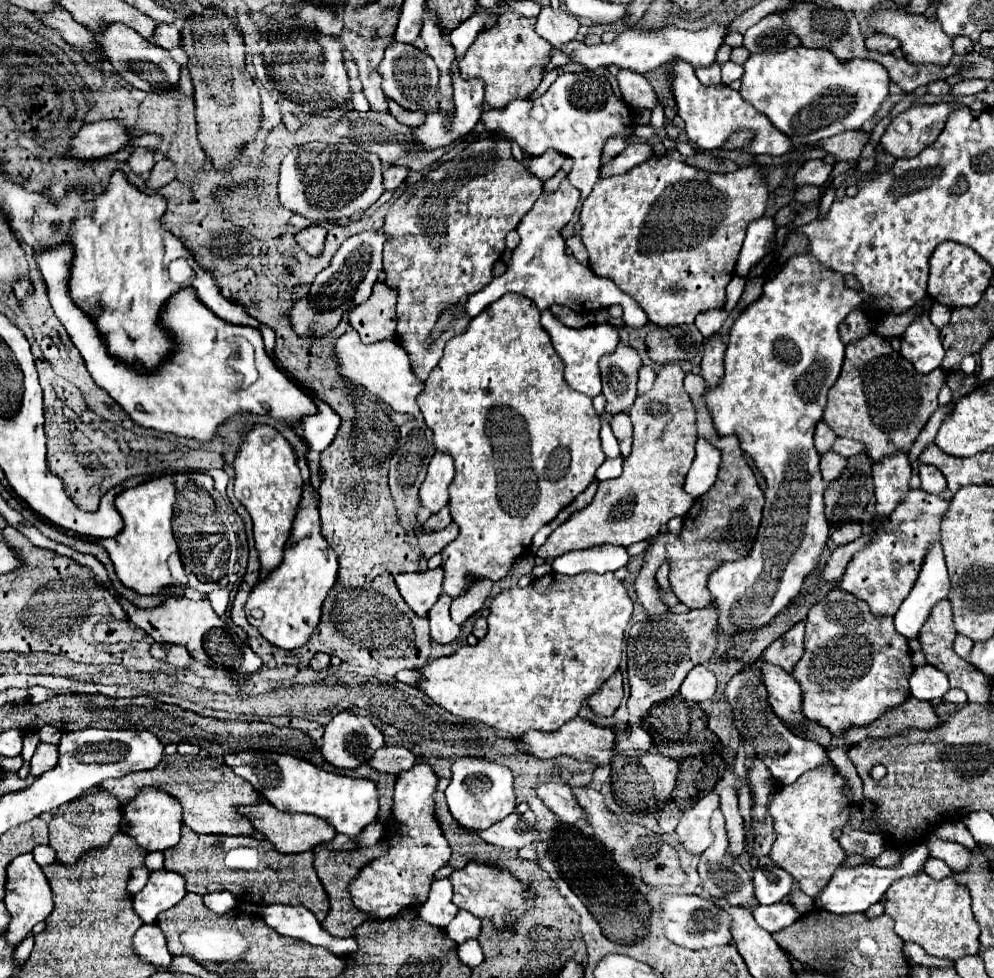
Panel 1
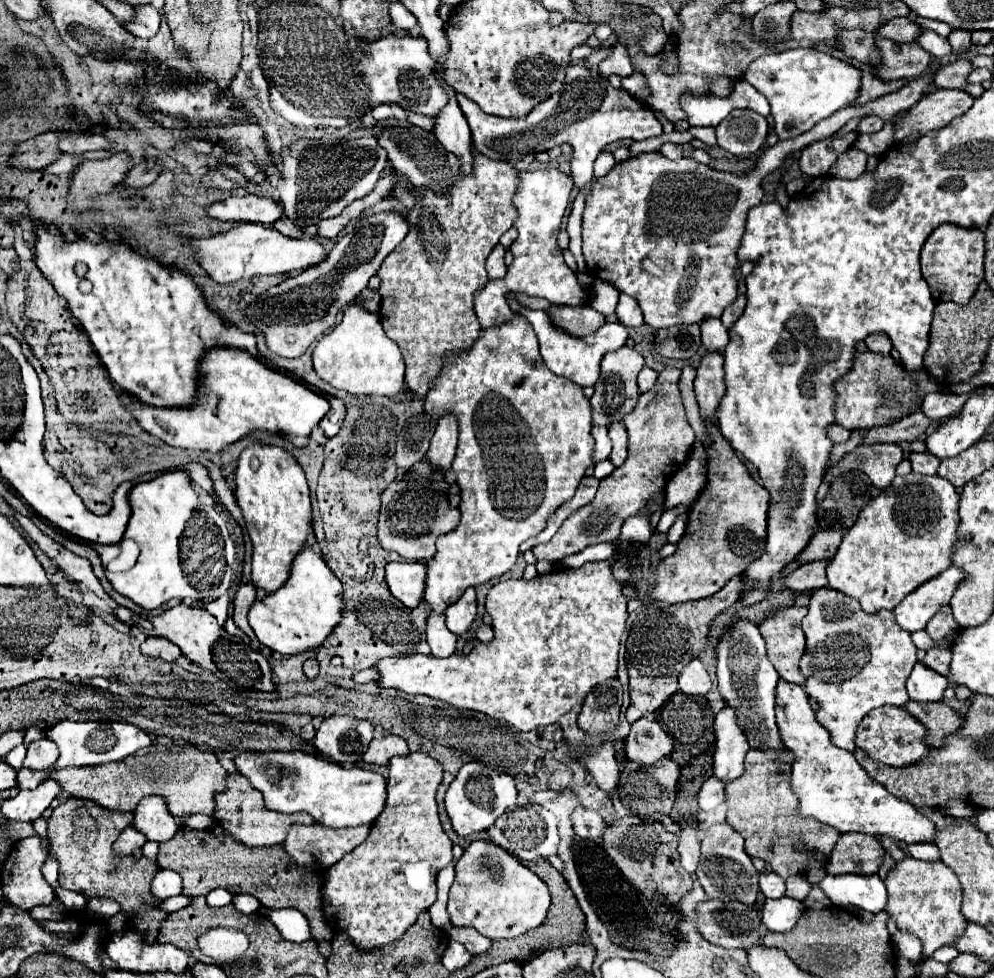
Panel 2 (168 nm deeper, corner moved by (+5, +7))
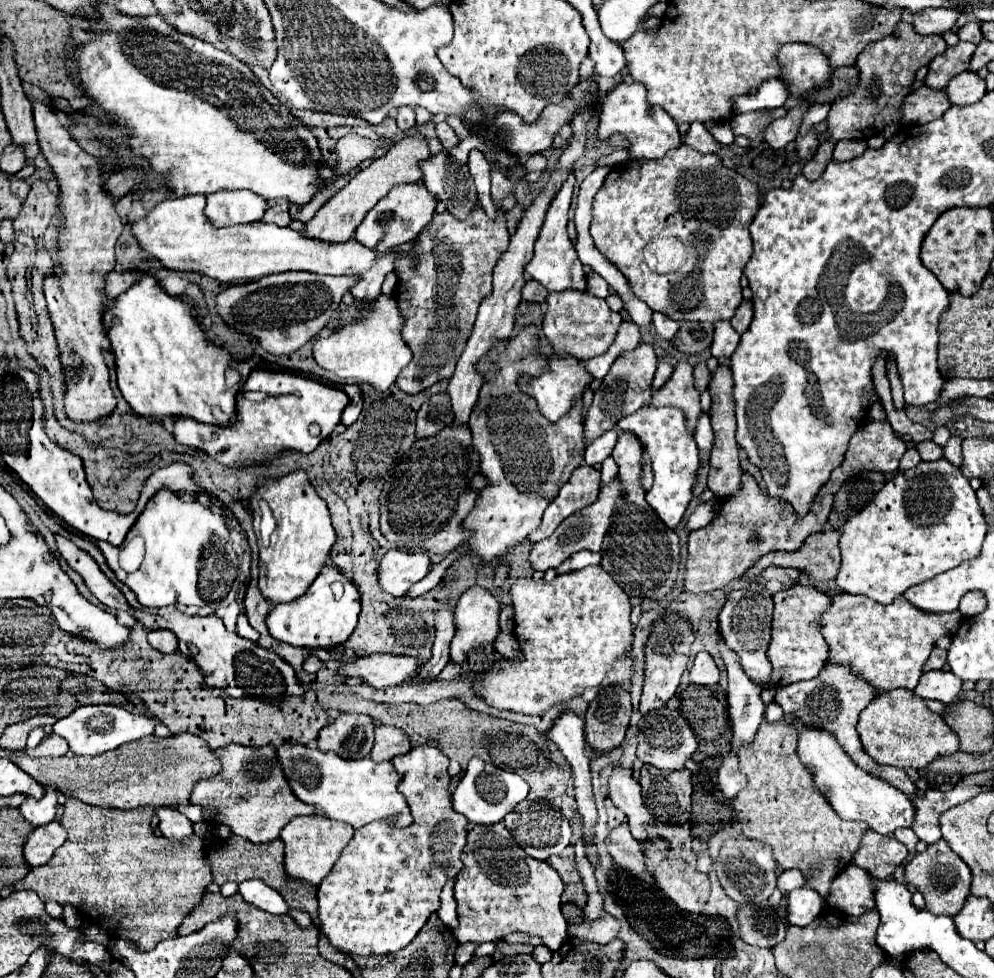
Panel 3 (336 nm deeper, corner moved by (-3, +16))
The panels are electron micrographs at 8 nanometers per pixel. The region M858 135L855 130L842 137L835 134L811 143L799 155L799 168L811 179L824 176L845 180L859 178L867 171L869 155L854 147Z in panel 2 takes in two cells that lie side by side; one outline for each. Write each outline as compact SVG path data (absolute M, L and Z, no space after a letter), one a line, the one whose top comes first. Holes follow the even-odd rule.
M855 130L842 137L835 134L811 143L799 155L799 168L807 175L807 178L829 176L830 167L836 162L838 155L844 153L849 147L853 147L858 135Z
M849 147L838 155L836 162L830 167L829 176L845 180L855 180L867 171L869 155L857 147Z

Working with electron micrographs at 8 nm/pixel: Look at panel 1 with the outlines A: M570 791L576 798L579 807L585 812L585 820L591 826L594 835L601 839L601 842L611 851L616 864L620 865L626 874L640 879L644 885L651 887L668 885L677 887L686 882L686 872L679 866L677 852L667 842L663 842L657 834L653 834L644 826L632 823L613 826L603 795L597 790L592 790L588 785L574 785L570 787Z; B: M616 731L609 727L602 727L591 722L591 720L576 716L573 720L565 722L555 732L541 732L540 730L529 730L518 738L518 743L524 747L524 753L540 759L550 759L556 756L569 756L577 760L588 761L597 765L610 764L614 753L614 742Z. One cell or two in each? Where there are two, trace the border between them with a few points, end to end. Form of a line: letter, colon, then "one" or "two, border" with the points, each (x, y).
A: one
B: one

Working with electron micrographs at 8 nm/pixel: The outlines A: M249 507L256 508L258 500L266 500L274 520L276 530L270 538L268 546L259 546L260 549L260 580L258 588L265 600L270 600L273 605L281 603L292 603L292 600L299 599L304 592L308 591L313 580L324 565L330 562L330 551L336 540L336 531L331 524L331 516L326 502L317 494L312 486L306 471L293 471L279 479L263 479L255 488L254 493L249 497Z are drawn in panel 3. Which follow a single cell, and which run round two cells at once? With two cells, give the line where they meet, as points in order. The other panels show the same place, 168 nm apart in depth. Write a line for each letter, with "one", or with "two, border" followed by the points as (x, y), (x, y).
A: one

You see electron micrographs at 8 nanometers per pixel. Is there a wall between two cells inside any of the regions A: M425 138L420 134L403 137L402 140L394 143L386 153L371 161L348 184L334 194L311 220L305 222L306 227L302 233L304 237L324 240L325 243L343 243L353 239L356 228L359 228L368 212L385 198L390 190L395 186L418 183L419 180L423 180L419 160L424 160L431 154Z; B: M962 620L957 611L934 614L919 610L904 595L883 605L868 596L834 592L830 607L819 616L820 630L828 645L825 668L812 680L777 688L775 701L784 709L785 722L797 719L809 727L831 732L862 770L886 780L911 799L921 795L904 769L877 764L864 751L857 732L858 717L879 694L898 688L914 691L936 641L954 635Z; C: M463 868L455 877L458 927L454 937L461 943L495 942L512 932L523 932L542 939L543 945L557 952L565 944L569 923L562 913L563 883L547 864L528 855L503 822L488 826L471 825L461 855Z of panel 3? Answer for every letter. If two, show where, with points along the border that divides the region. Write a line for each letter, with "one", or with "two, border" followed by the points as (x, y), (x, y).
A: one
B: two, border (825, 665), (837, 663), (846, 667), (867, 681), (874, 688), (876, 695)
C: one

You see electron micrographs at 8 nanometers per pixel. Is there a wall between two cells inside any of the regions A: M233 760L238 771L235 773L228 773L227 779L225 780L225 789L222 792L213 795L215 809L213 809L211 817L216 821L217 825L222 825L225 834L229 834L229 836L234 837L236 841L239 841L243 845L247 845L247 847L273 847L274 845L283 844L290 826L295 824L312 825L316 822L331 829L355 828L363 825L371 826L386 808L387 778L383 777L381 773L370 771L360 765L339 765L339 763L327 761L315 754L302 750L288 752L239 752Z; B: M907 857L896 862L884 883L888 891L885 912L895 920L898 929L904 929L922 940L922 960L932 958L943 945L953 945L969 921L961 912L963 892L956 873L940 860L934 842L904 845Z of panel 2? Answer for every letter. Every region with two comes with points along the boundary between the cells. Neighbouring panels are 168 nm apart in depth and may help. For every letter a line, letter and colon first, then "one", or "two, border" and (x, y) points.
A: two, border (237, 772), (241, 772), (259, 790), (270, 808), (286, 813), (304, 811), (314, 822)
B: two, border (907, 854), (920, 860), (939, 859)

